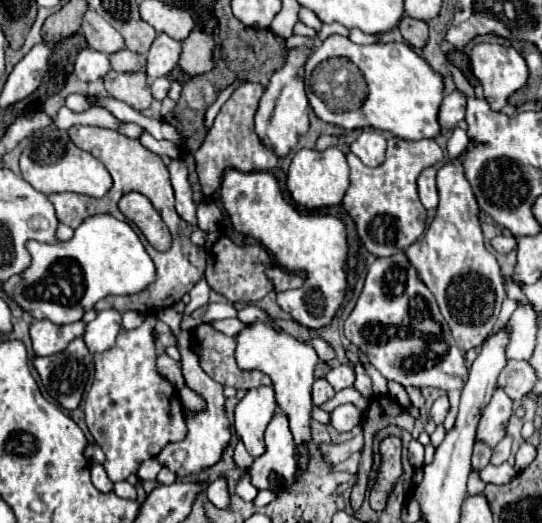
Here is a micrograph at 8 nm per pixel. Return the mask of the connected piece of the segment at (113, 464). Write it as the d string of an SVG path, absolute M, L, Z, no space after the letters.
M147 318L139 328L119 332L117 342L111 350L95 354L95 378L85 398L85 422L91 436L107 456L103 466L107 470L107 476L113 482L125 480L129 474L137 474L141 462L155 458L167 444L179 442L187 434L185 410L181 406L177 388L157 372L157 364L155 364L157 352L155 352L155 342L151 334L153 326L155 326L153 320Z

